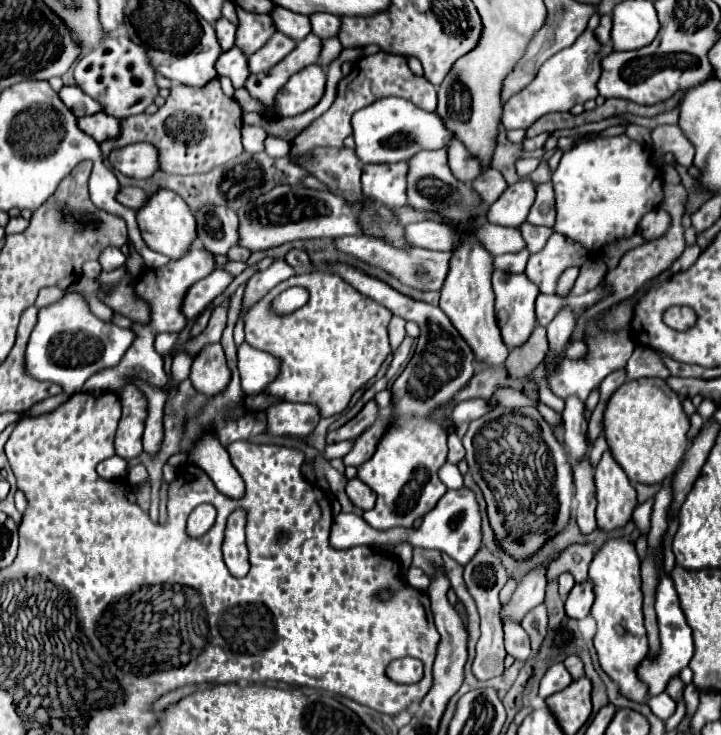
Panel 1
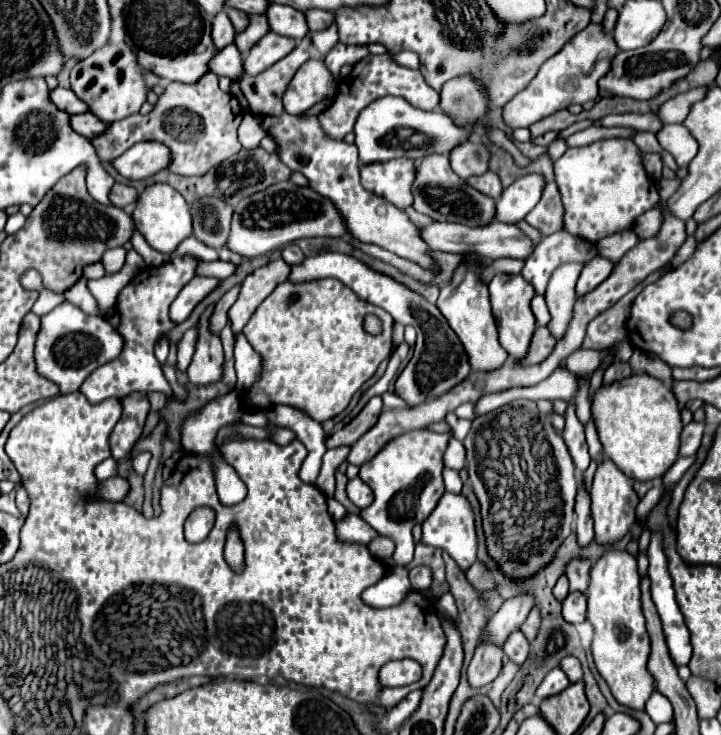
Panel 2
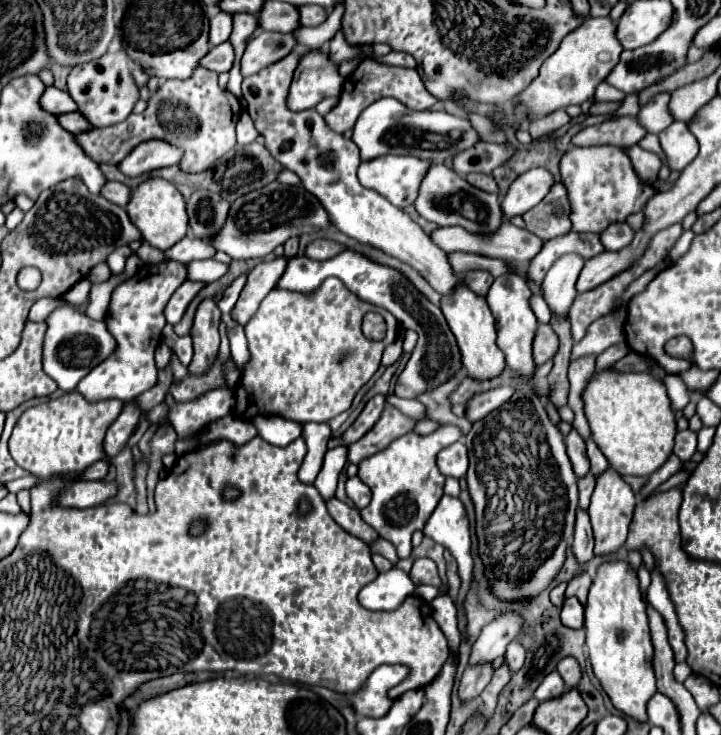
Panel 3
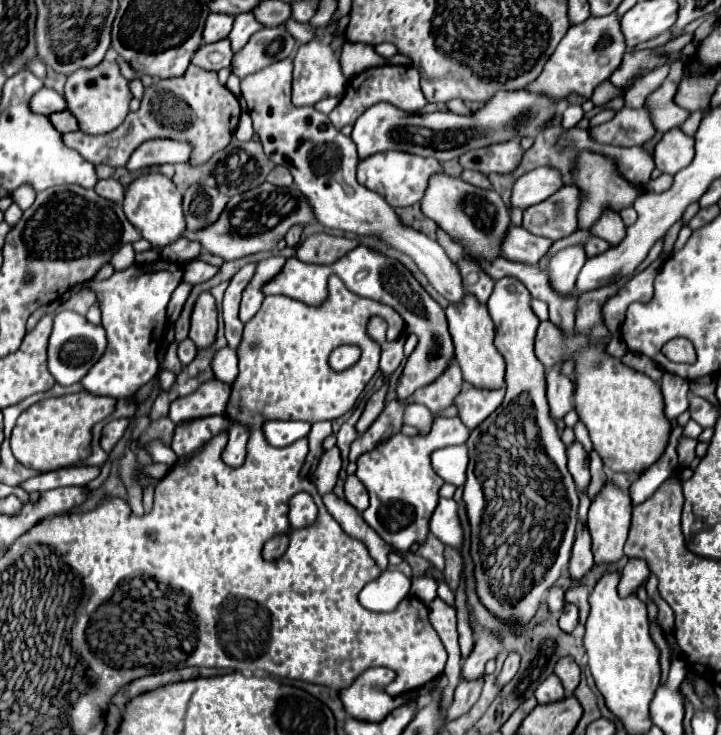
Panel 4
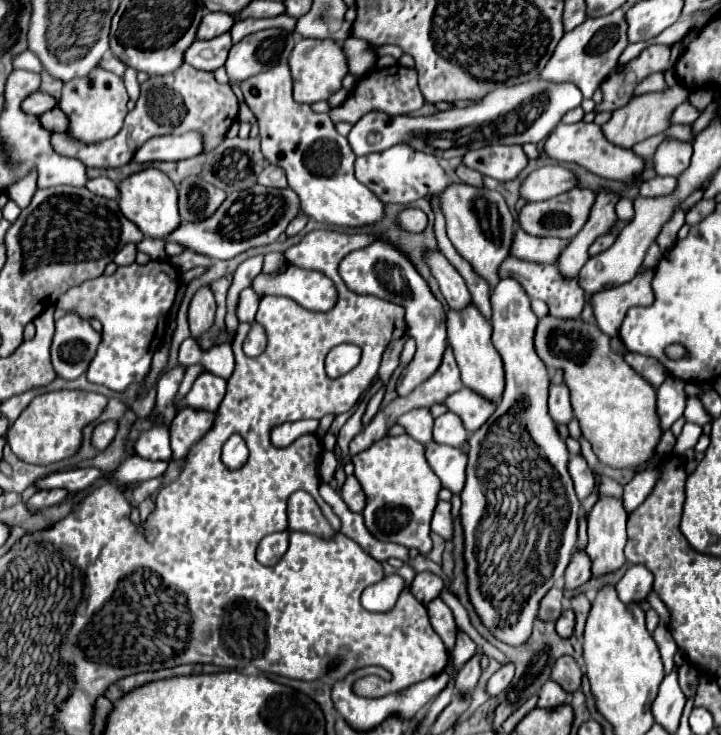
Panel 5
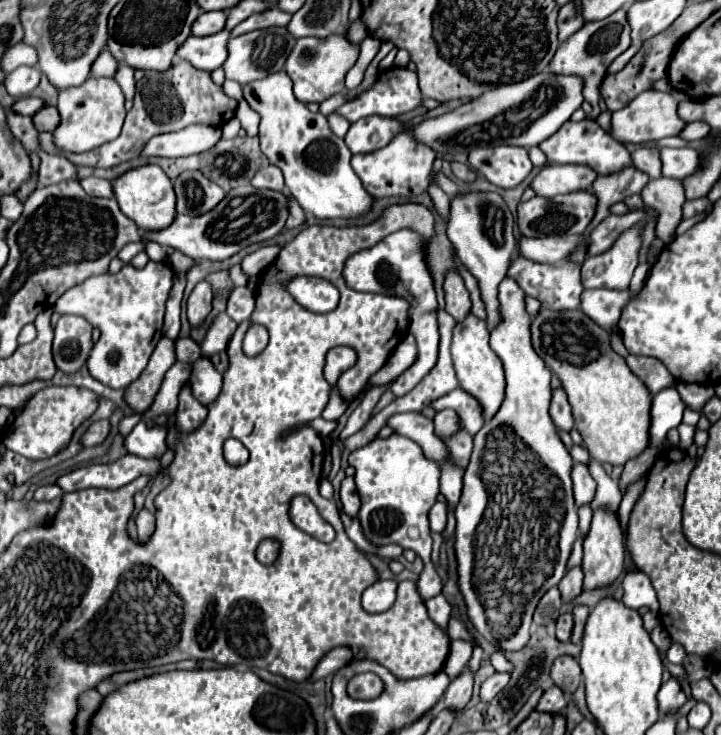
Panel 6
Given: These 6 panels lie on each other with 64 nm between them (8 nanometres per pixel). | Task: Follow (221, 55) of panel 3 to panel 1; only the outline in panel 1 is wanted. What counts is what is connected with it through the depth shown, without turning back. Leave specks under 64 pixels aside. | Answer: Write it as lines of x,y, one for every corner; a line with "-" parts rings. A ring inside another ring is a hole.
234,46
232,50
226,50
220,54
216,60
216,72
218,76
228,76
234,84
234,88
242,88
250,70
248,70
248,60
240,50

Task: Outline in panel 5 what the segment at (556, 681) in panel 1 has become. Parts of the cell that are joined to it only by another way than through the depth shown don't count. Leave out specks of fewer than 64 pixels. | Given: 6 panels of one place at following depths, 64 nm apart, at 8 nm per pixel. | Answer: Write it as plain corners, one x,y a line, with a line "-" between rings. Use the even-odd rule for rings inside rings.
548,680
540,688
538,706
540,708
556,708
556,706
562,706
562,704
564,704
564,690
554,680

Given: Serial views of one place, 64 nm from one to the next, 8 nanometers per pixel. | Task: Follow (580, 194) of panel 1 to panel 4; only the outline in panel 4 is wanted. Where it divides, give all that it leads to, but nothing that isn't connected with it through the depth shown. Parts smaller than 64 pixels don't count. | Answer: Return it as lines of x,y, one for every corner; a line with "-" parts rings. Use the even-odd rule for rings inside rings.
580,154
580,156
576,156
574,182
584,192
584,202
582,202
580,212
578,212
578,222
580,222
580,228
584,228
584,230
588,230
596,222
596,218
600,218
600,214
606,208
612,208
612,210
620,212
622,208
632,206
636,196
642,194
616,172
616,166
612,164
612,160
608,160
604,156
598,156
598,154

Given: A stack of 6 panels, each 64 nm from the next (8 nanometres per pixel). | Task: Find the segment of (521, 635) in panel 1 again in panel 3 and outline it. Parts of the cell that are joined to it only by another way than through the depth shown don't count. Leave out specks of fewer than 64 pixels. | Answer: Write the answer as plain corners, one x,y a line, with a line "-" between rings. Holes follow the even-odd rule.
518,642
508,644
508,650
506,650
506,664
508,664
510,672
518,672
518,670
520,670
520,666
524,664
524,656
526,656
526,652
524,652
524,648
522,648

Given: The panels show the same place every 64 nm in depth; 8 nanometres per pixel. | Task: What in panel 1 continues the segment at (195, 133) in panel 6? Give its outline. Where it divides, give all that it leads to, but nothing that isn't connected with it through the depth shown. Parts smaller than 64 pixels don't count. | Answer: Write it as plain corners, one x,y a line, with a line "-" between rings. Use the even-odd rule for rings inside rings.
130,144
124,146
122,150
116,150
108,156
108,162
112,164
112,168
116,168
118,172
122,172
128,178
150,178
160,162
158,162
158,154
156,154
156,146
152,144

